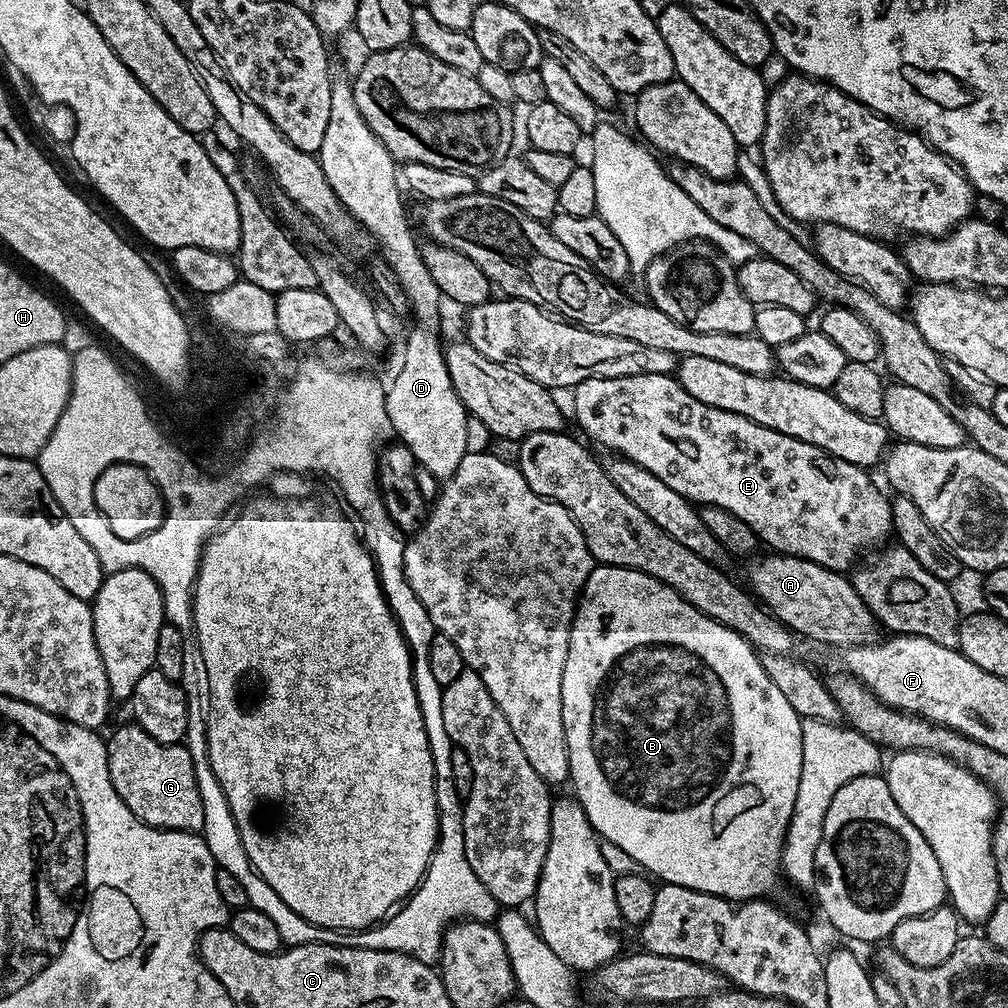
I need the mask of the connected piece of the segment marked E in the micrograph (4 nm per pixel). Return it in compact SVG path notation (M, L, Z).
M675 375L590 378L576 385L574 395L576 420L594 443L608 448L604 450L609 453L638 462L638 466L662 478L670 490L678 490L678 494L693 504L712 504L742 518L742 522L777 553L797 556L843 573L848 570L844 568L851 569L857 563L859 548L872 548L893 535L892 501L876 489L865 469L823 452L818 446L810 446L810 442L755 424L747 416L706 406L698 402L698 398L686 394Z

